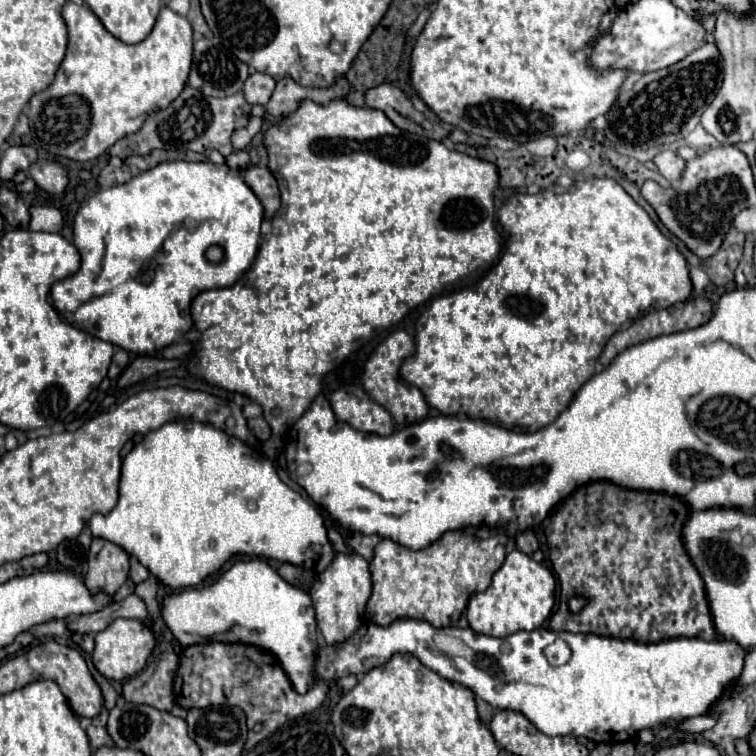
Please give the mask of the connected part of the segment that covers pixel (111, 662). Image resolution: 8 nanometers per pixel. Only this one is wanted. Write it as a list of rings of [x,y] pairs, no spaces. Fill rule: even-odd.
[[[117,618],[113,620],[113,624],[109,624],[103,632],[95,636],[95,650],[91,658],[93,658],[93,666],[99,670],[101,676],[109,680],[125,680],[145,668],[153,648],[155,648],[155,634],[151,632],[149,626],[145,626],[139,620]]]

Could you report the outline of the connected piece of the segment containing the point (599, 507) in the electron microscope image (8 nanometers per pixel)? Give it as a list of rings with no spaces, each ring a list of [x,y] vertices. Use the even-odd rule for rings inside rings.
[[[607,480],[581,484],[543,520],[543,530],[549,542],[549,560],[561,586],[559,606],[549,618],[547,628],[553,632],[583,632],[643,644],[671,638],[723,640],[711,618],[703,578],[683,546],[683,526],[689,512],[691,508],[679,496],[635,492]],[[573,596],[587,600],[579,612],[571,612],[567,606]]]

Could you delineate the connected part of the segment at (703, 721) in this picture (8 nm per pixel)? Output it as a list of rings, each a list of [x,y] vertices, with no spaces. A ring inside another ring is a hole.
[[[709,714],[705,716],[695,716],[695,718],[685,718],[681,724],[679,724],[679,730],[683,732],[703,732],[703,730],[709,730],[715,726],[715,718],[711,718]]]

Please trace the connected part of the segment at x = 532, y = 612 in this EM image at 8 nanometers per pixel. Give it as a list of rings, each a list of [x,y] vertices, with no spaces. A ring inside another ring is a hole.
[[[513,550],[511,554],[507,554],[503,566],[493,574],[489,588],[483,592],[471,594],[465,614],[467,614],[469,626],[475,632],[501,638],[519,630],[541,628],[543,622],[549,618],[553,604],[555,604],[553,574],[531,556],[519,550]]]

